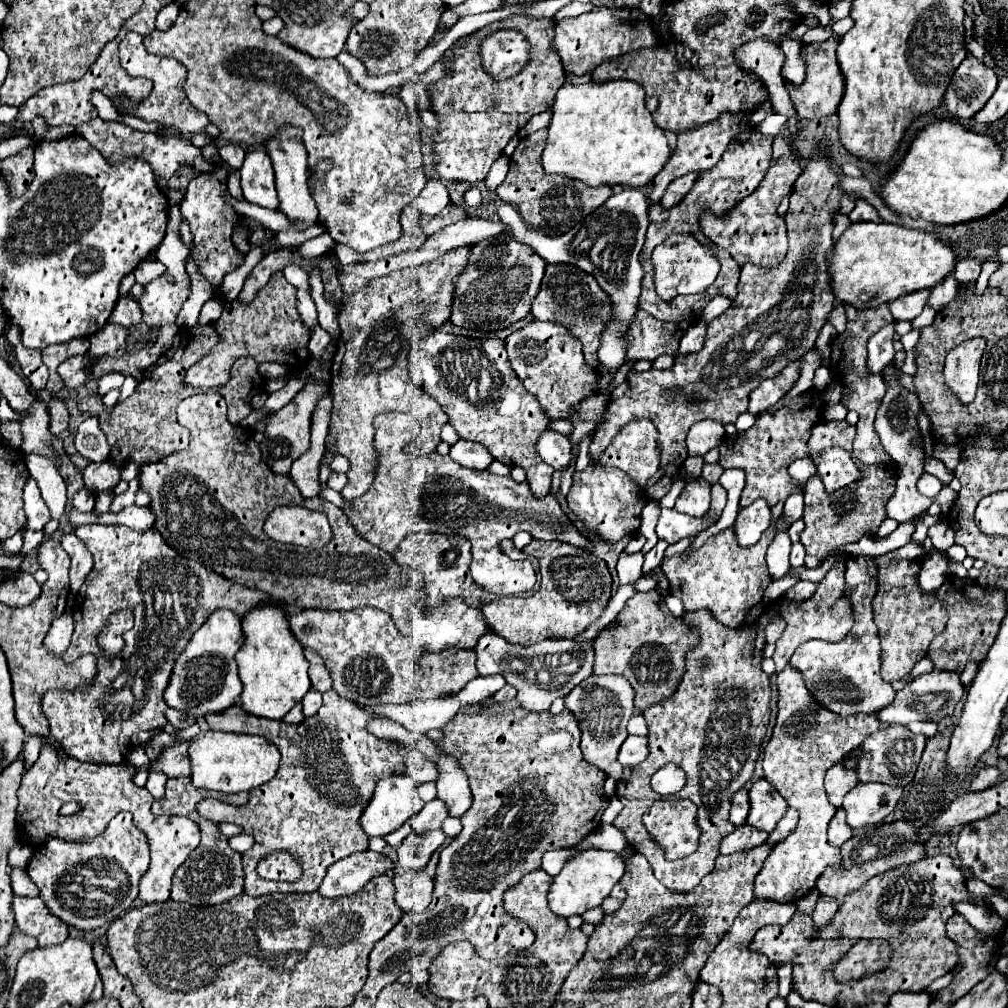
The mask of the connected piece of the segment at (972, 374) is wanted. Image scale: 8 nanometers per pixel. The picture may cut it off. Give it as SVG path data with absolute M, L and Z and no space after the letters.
M983 337L965 339L953 351L949 351L945 359L945 369L943 369L945 383L963 405L969 405L975 399L983 351L985 351Z

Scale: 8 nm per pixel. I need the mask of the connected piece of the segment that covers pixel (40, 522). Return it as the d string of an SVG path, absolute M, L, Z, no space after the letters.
M29 477L23 491L24 511L27 515L27 523L21 529L21 535L25 535L27 531L41 531L43 525L51 519L49 507L45 505L43 497L37 483L33 481L33 477Z

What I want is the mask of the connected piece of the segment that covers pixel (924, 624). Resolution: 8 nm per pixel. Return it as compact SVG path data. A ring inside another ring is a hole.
M913 559L893 563L889 569L879 571L879 591L875 595L875 625L879 629L879 639L881 639L881 677L889 683L901 681L911 671L911 665L915 665L915 661L927 655L927 647L931 639L937 633L941 633L947 623L945 607L933 597L933 593L923 593L917 589L917 575L922 565L919 559Z

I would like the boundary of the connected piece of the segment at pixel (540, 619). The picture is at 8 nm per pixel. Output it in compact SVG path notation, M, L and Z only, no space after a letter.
M533 539L523 553L539 559L541 587L531 597L501 597L481 607L487 625L497 635L515 645L533 645L543 639L575 639L603 615L611 599L611 575L603 559L563 541L539 539Z

